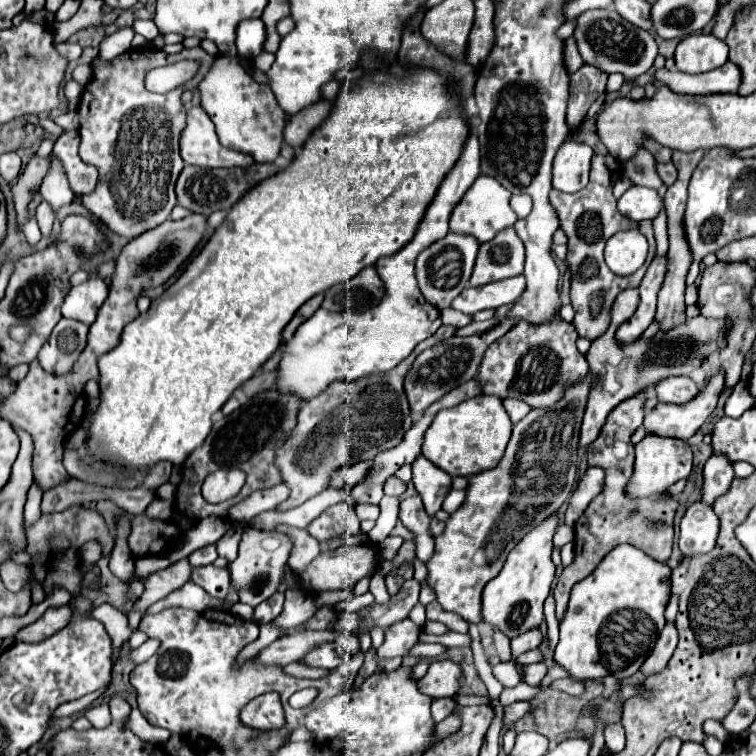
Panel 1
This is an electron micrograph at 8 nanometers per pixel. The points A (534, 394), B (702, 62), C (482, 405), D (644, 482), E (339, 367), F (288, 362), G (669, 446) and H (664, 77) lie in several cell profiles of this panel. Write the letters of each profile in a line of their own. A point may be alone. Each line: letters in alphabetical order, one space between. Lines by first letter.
A
B
C
D G
E F
H

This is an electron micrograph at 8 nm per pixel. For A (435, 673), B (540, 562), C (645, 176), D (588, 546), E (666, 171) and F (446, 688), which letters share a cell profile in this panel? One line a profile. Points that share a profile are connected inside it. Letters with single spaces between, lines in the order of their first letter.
A F
B
C
D
E

